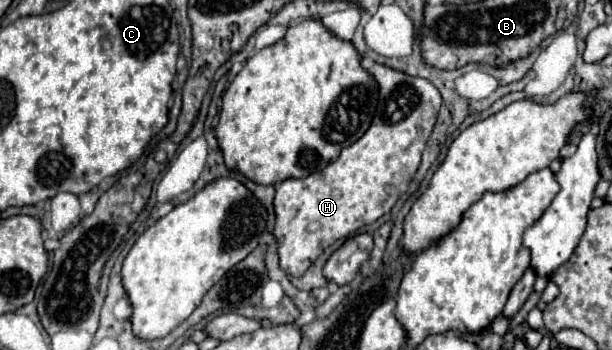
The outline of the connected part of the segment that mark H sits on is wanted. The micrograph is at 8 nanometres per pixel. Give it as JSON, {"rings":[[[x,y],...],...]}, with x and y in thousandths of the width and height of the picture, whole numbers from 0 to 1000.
{"rings":[[[605,183],[601,206],[621,240],[621,286],[614,331],[592,394],[585,394],[575,417],[562,423],[549,463],[539,463],[526,491],[513,491],[500,509],[474,509],[451,526],[451,566],[448,566],[448,606],[451,606],[451,651],[448,674],[454,686],[454,731],[458,760],[477,783],[493,789],[507,754],[549,686],[572,674],[575,663],[588,657],[598,640],[614,634],[621,617],[634,611],[637,594],[647,583],[654,554],[660,554],[686,474],[690,429],[709,371],[716,314],[722,303],[722,274],[699,234],[696,223],[670,217],[654,200],[644,200],[627,183]]]}

